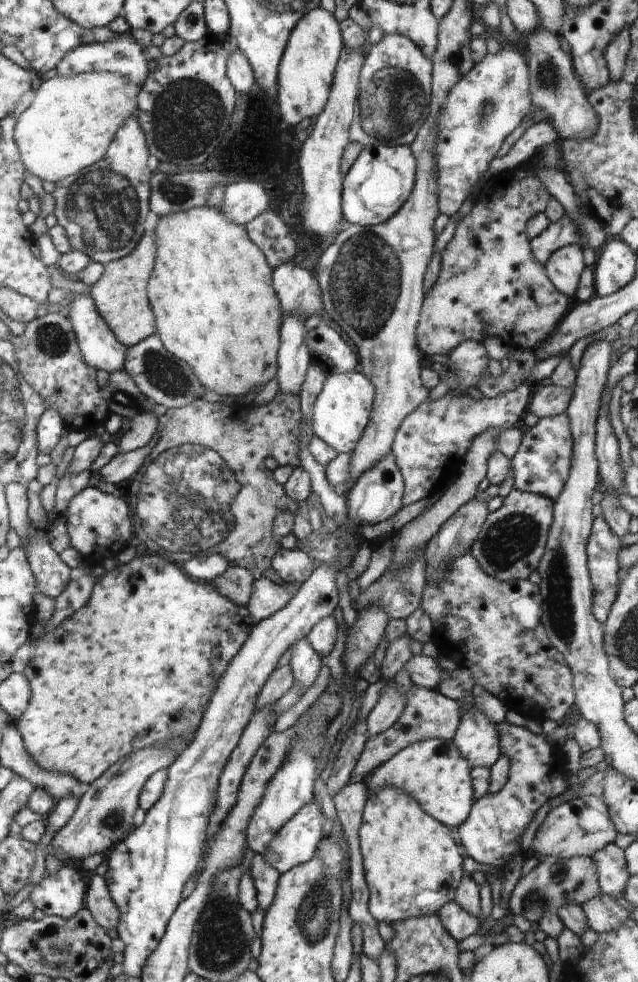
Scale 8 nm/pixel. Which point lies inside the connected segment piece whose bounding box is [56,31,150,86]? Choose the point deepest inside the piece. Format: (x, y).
(123, 56)

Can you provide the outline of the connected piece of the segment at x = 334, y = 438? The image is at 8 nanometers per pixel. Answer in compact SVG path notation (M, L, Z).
M354 370L328 375L314 401L311 414L313 434L325 440L337 454L352 453L368 424L374 397L374 385L363 372Z

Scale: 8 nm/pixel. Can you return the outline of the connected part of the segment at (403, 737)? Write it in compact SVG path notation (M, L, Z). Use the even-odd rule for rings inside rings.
M413 685L405 694L407 703L398 720L382 732L370 737L364 745L349 782L364 782L371 771L377 769L383 762L392 758L397 752L409 744L422 742L428 739L453 740L458 728L461 715L461 704L442 695L438 688L427 689Z

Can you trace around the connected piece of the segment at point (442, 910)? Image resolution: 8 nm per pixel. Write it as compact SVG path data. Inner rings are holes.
M455 900L443 904L438 910L438 915L450 936L459 943L481 928L480 920L458 906Z

